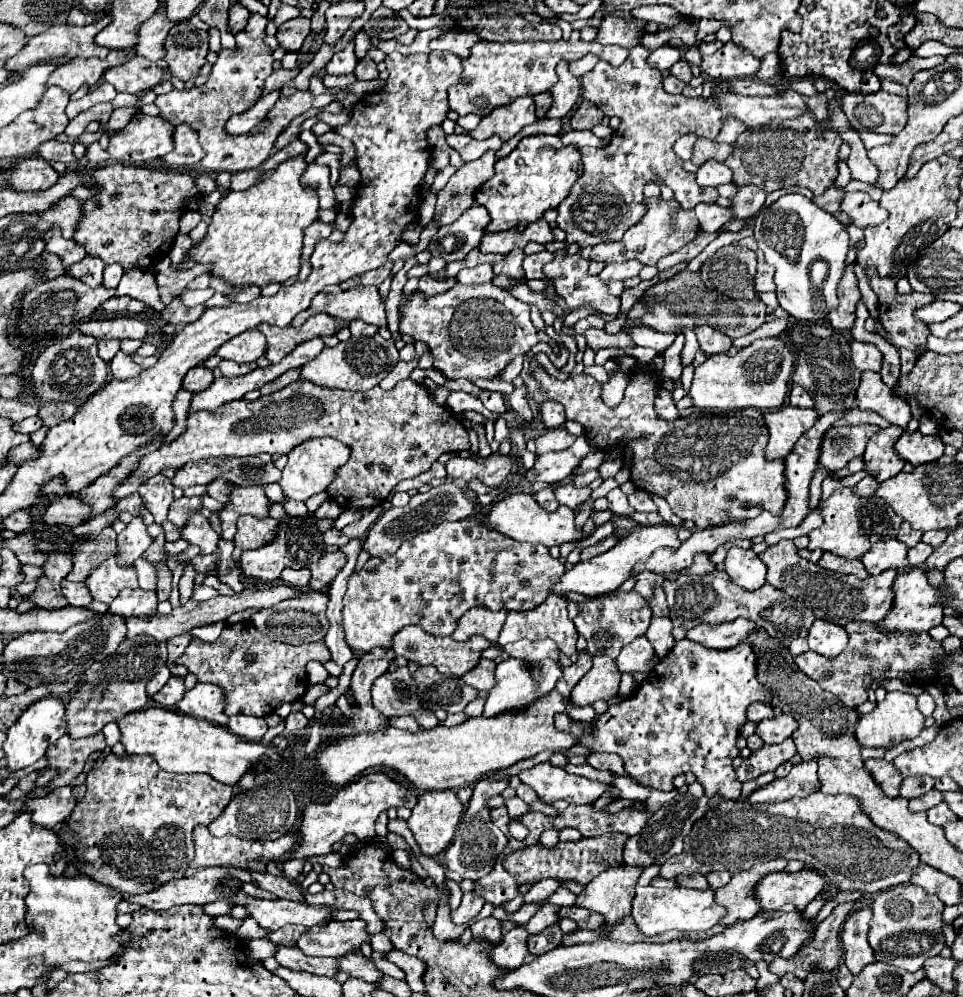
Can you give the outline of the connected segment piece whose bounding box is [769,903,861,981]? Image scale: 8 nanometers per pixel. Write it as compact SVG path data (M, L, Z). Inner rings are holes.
M843 903L833 909L833 913L819 923L815 939L797 953L797 957L791 959L773 959L769 965L769 971L775 975L783 973L793 973L801 981L807 979L807 975L819 967L819 971L835 971L841 955L843 955L843 945L841 945L841 927L849 915L861 909L861 903Z

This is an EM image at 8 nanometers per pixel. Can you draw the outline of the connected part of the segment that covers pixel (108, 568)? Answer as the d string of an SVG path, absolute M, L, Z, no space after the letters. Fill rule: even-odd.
M109 557L99 569L95 569L85 585L89 587L91 591L91 597L95 601L101 601L101 603L111 603L117 593L125 587L137 587L137 573L135 573L135 567L133 569L121 569L113 557Z

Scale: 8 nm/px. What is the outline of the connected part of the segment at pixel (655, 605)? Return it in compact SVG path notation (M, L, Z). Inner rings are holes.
M656 587L654 589L650 607L653 616L669 617L669 607L662 587Z

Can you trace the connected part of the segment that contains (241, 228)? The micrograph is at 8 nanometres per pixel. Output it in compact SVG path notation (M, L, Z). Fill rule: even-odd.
M305 155L281 163L269 177L247 191L229 191L213 213L207 237L189 251L197 263L213 263L211 275L223 277L231 285L283 283L301 269L303 229L319 219L319 199L315 189L305 189L299 177L307 169Z

